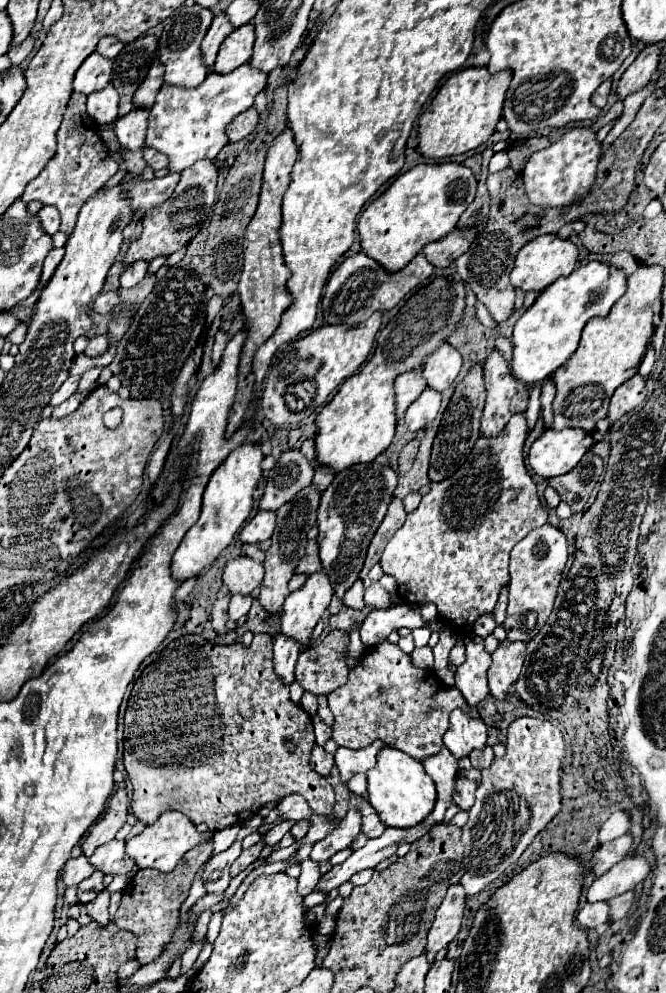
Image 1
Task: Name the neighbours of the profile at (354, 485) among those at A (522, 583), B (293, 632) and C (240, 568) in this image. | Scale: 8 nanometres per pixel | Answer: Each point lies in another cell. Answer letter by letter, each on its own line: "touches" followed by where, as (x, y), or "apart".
A: apart
B: touches (329, 581)
C: apart

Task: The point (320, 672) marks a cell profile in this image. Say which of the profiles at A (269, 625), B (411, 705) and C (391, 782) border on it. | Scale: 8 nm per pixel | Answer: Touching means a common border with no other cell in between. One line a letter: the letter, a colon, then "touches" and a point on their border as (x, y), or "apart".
A: apart
B: touches (340, 685)
C: apart

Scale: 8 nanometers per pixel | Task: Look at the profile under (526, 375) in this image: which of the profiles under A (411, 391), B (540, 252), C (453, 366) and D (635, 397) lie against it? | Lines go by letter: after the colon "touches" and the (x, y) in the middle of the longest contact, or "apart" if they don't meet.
A: apart
B: touches (559, 277)
C: apart
D: apart

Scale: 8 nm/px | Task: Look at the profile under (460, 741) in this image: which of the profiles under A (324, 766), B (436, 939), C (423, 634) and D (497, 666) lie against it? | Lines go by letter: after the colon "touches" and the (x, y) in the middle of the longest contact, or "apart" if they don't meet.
A: apart
B: apart
C: apart
D: apart

